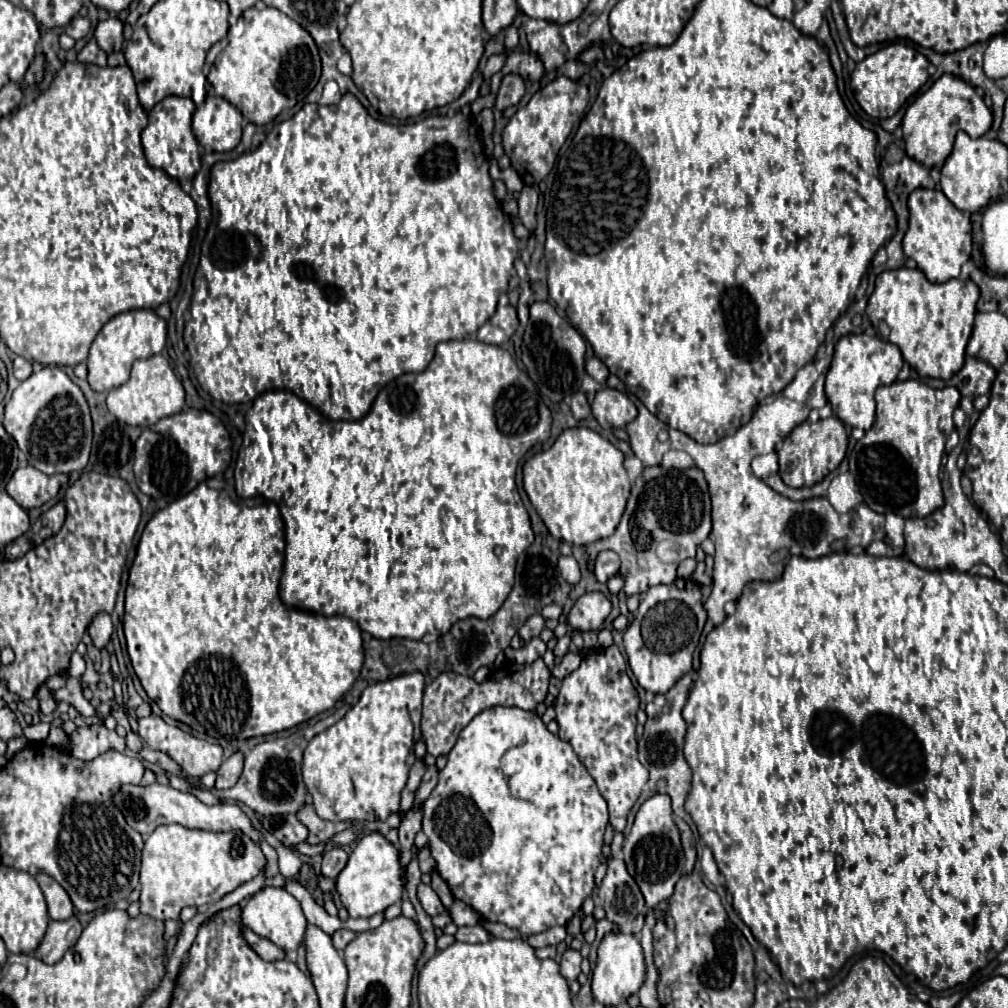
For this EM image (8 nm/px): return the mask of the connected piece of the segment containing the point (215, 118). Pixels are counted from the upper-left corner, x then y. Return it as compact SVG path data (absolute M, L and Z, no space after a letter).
M210 97L192 117L192 131L204 151L230 151L242 137L242 113L222 97Z

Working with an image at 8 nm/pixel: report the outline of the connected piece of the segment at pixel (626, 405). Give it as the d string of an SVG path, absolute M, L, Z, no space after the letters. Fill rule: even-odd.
M604 387L592 401L592 413L602 429L626 427L636 417L636 405L618 389Z

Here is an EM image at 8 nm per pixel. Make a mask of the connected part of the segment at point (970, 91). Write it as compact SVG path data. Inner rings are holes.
M942 75L926 93L922 93L908 109L902 119L904 145L908 157L920 161L924 167L936 167L946 161L952 151L952 143L958 131L968 133L972 139L982 137L992 125L992 113L976 95L974 87L954 75ZM958 121L958 125L952 125Z

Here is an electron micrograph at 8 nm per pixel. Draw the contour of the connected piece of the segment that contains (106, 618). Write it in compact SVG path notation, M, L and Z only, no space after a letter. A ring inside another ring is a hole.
M100 613L94 617L94 621L90 623L88 627L88 633L92 637L92 643L96 649L104 649L110 641L110 635L112 635L112 621L110 621L110 615L108 613Z

